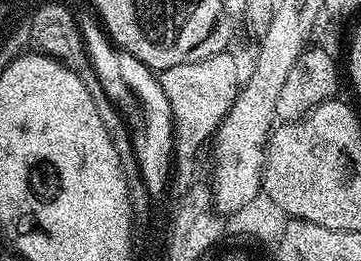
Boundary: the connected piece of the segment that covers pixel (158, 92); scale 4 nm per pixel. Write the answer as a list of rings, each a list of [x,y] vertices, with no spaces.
[[[123,54],[122,56],[129,64],[129,84],[135,88],[135,96],[142,104],[145,117],[142,131],[131,134],[131,142],[134,145],[138,167],[141,168],[142,179],[145,180],[146,190],[153,200],[157,200],[164,192],[166,184],[168,187],[173,170],[174,122],[172,112],[156,73],[133,55]]]

